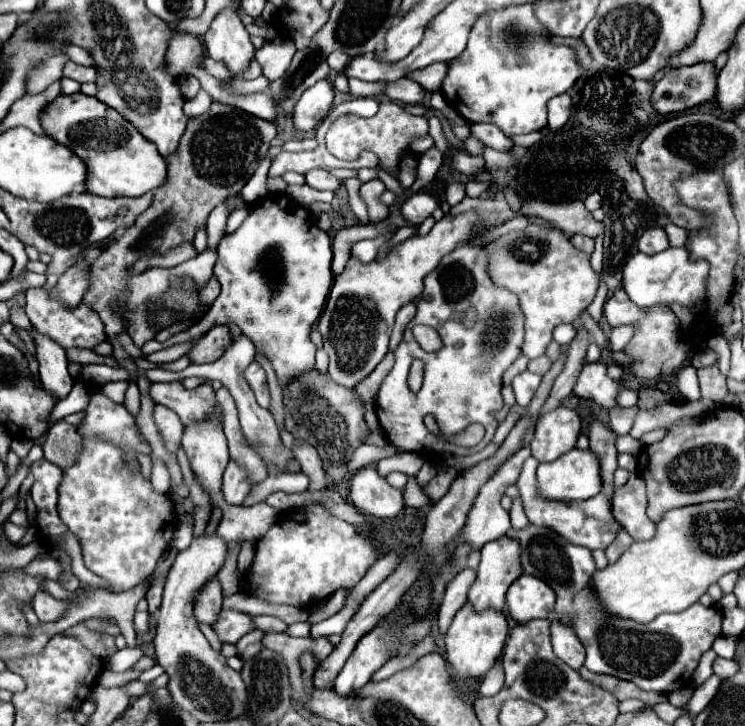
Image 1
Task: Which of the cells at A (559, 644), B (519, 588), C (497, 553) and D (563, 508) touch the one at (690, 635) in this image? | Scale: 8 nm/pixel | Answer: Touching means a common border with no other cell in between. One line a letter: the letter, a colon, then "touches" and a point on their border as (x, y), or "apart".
A: touches (581, 643)
B: touches (547, 585)
C: touches (520, 550)
D: touches (561, 536)

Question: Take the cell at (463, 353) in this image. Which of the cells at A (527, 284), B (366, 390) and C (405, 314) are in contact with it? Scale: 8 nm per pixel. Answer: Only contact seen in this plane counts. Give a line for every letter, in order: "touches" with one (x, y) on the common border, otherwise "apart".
A: touches (510, 292)
B: touches (385, 377)
C: touches (406, 327)

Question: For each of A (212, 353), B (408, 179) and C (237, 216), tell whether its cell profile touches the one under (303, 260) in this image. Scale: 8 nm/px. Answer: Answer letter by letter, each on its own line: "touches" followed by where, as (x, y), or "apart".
A: touches (211, 328)
B: apart
C: touches (241, 222)

